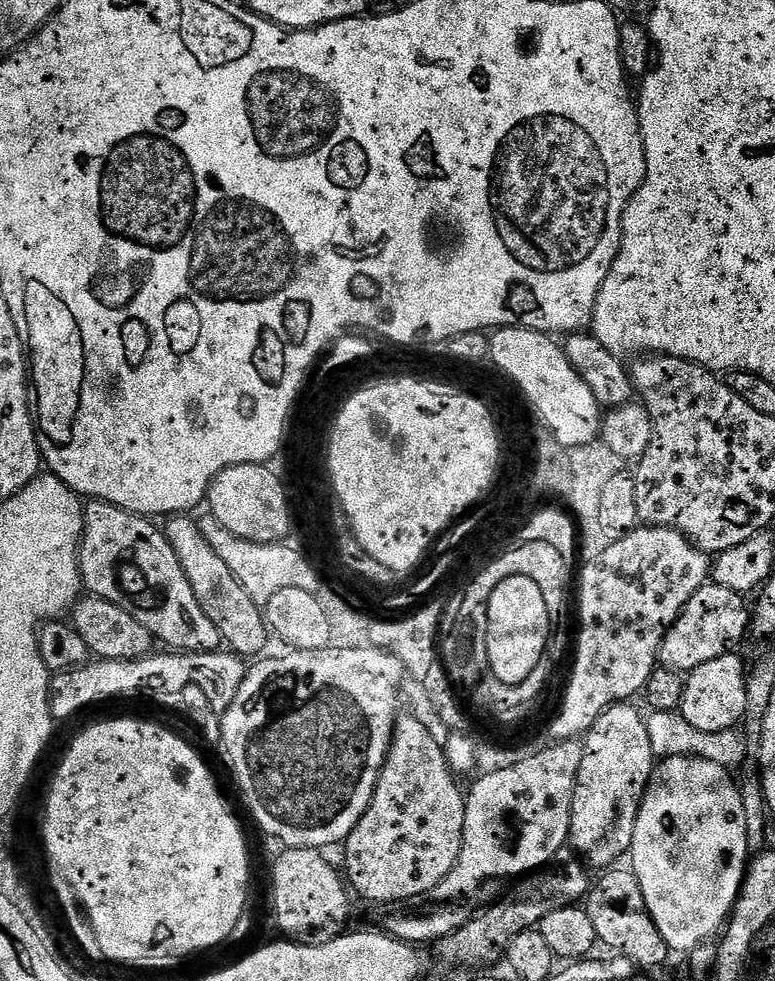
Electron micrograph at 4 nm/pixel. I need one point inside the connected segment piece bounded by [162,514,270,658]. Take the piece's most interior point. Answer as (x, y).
(242, 627)

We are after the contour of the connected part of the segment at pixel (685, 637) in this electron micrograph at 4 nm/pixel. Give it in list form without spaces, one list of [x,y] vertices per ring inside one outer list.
[[[709,583],[700,588],[690,598],[690,602],[683,608],[679,618],[673,622],[671,627],[664,633],[663,642],[657,652],[659,665],[667,671],[677,671],[686,674],[697,668],[698,665],[705,665],[706,662],[713,661],[714,658],[725,655],[729,651],[731,644],[736,644],[743,638],[744,632],[750,628],[750,608],[744,605],[745,597],[739,592],[732,592],[730,589],[721,587],[715,583]]]

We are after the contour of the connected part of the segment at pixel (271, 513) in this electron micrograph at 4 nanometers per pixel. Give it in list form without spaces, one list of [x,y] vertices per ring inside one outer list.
[[[235,464],[222,470],[212,479],[212,485],[208,488],[206,508],[220,525],[230,530],[230,534],[255,544],[274,544],[289,535],[287,524],[291,521],[292,513],[287,504],[284,481],[279,475],[276,477],[264,464]]]

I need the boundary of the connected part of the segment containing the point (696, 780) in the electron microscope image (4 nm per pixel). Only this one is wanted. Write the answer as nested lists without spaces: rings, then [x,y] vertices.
[[[666,756],[655,765],[652,771],[652,777],[649,780],[647,790],[640,802],[639,814],[636,815],[636,825],[632,835],[632,847],[630,857],[632,856],[632,865],[630,871],[632,877],[636,880],[642,890],[644,899],[644,910],[654,922],[658,934],[663,938],[664,943],[668,945],[673,953],[690,952],[695,953],[701,945],[709,943],[713,939],[712,935],[719,933],[725,927],[726,921],[732,915],[733,907],[737,896],[740,893],[740,887],[744,882],[746,875],[746,865],[750,860],[750,851],[747,848],[746,818],[743,814],[742,798],[737,781],[732,781],[729,771],[712,761],[704,760],[696,756]]]

